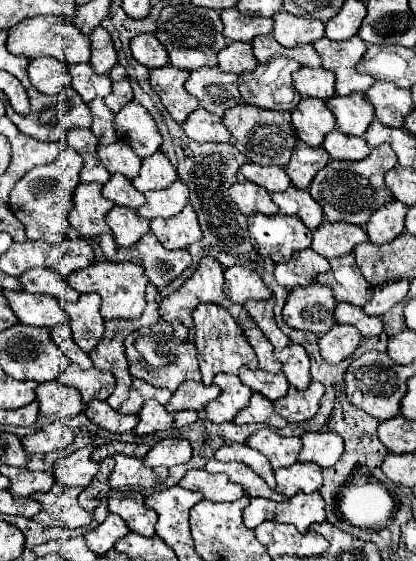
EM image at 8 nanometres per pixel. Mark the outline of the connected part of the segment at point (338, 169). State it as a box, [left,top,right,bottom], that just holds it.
[310,144,398,226]

